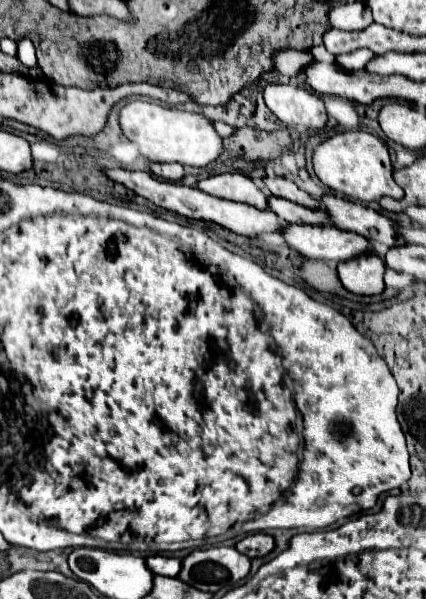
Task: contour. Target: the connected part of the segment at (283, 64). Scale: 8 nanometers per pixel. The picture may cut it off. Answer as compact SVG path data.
M281 50L275 54L275 70L287 78L301 74L313 62L311 52L303 50Z

